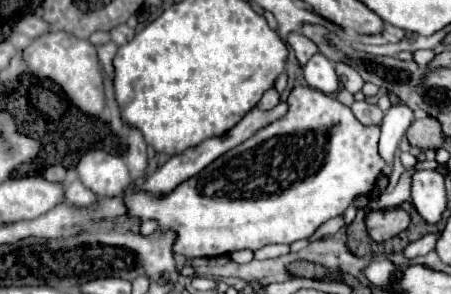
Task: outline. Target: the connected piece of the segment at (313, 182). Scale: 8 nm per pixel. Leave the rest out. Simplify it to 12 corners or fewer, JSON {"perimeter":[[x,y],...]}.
{"perimeter":[[289,112],[127,218],[215,258],[309,238],[383,170],[379,128]]}

